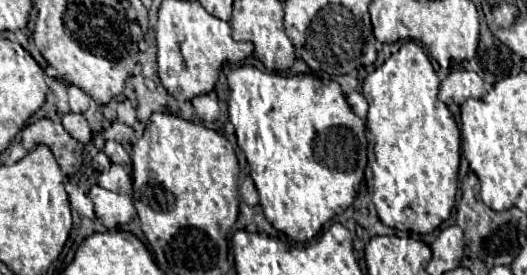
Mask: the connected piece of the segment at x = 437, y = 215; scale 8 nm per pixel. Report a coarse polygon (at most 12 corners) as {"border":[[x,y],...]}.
{"border":[[406,42],[362,86],[374,206],[434,232],[456,202],[460,130]]}

